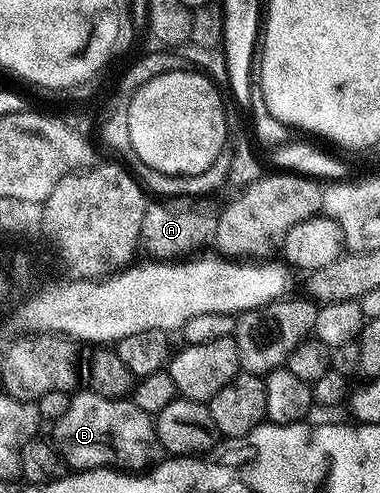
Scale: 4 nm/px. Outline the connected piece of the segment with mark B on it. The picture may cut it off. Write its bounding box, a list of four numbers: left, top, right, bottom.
[51,388,162,472]

